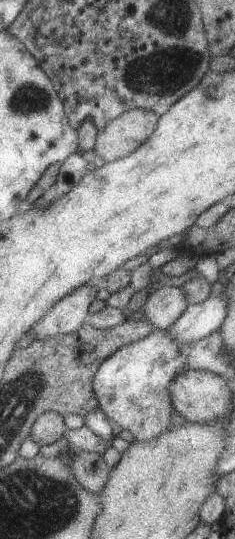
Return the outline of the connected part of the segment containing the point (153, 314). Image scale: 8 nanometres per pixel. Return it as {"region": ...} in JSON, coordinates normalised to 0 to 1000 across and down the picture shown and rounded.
{"region":[[[698,531],[621,551],[609,586],[677,612],[706,612],[791,571],[783,540],[762,531]]]}

